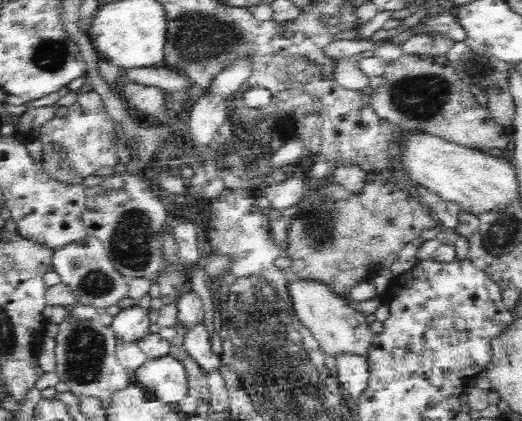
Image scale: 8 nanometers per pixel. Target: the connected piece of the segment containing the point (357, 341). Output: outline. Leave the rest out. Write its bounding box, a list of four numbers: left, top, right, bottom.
[289,281,375,360]

